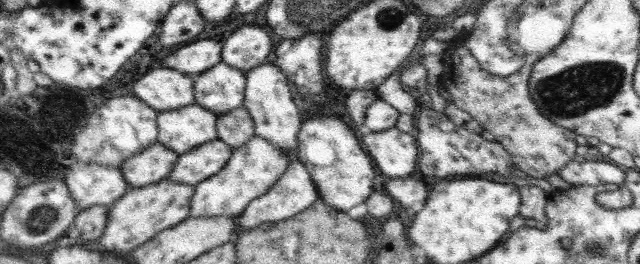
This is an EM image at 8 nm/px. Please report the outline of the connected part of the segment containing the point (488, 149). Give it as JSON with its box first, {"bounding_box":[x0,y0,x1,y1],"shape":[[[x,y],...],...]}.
{"bounding_box":[415,106,513,177],"shape":[[[420,106],[415,116],[417,146],[419,155],[417,159],[417,169],[424,175],[434,177],[448,177],[448,175],[480,175],[484,171],[488,173],[502,173],[510,177],[508,167],[513,165],[510,154],[497,141],[488,141],[480,134],[476,134],[457,126],[448,116],[441,112],[436,112],[432,106]]]}

